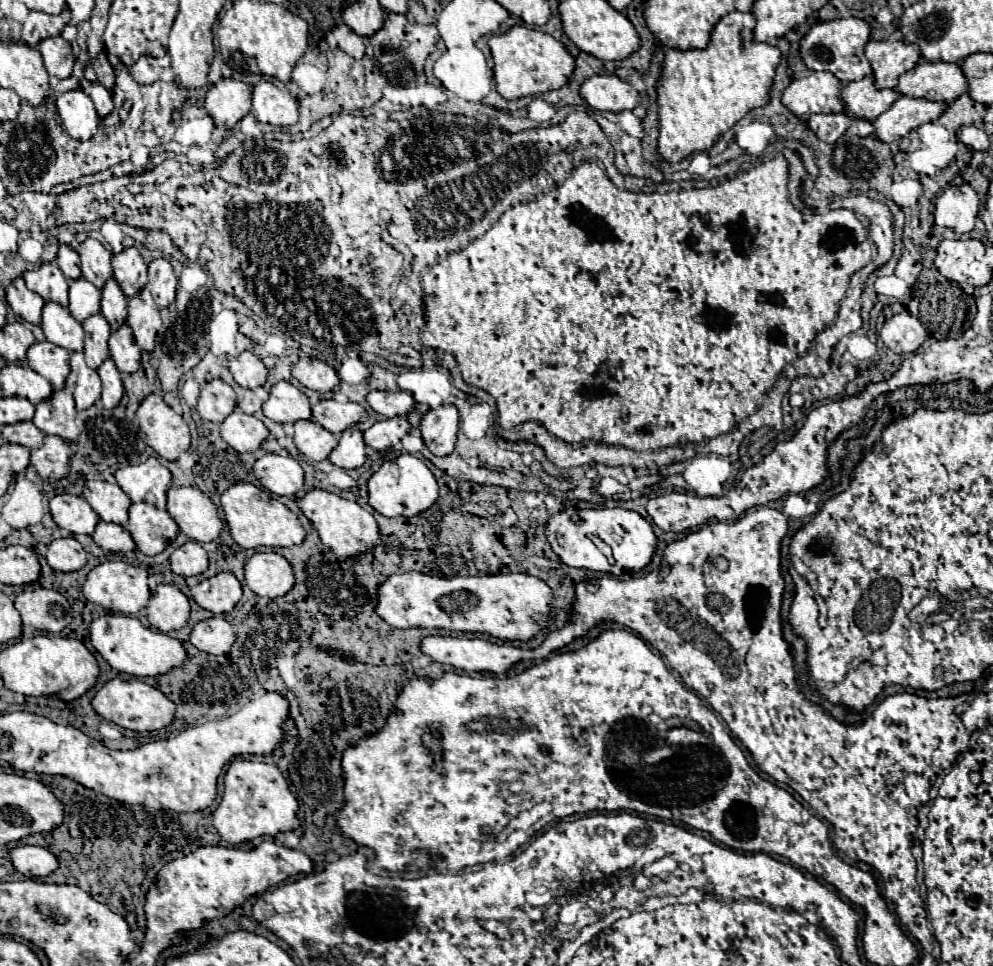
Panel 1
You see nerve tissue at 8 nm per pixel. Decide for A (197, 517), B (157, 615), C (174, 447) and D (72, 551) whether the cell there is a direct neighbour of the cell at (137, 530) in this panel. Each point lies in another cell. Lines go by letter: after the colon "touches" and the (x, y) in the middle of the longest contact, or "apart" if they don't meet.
A: touches (173, 520)
B: apart
C: apart
D: apart

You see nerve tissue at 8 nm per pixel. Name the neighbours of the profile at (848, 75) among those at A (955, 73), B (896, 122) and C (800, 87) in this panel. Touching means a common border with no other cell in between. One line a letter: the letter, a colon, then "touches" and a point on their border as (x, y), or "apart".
A: apart
B: apart
C: touches (829, 72)

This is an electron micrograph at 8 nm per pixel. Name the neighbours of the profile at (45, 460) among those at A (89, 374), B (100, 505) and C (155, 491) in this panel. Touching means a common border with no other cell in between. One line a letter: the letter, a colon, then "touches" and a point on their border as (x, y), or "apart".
A: apart
B: apart
C: apart

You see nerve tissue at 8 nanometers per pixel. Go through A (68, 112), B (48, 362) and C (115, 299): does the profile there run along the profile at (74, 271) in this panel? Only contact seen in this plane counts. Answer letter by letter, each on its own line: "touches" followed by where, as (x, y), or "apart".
A: apart
B: apart
C: apart

